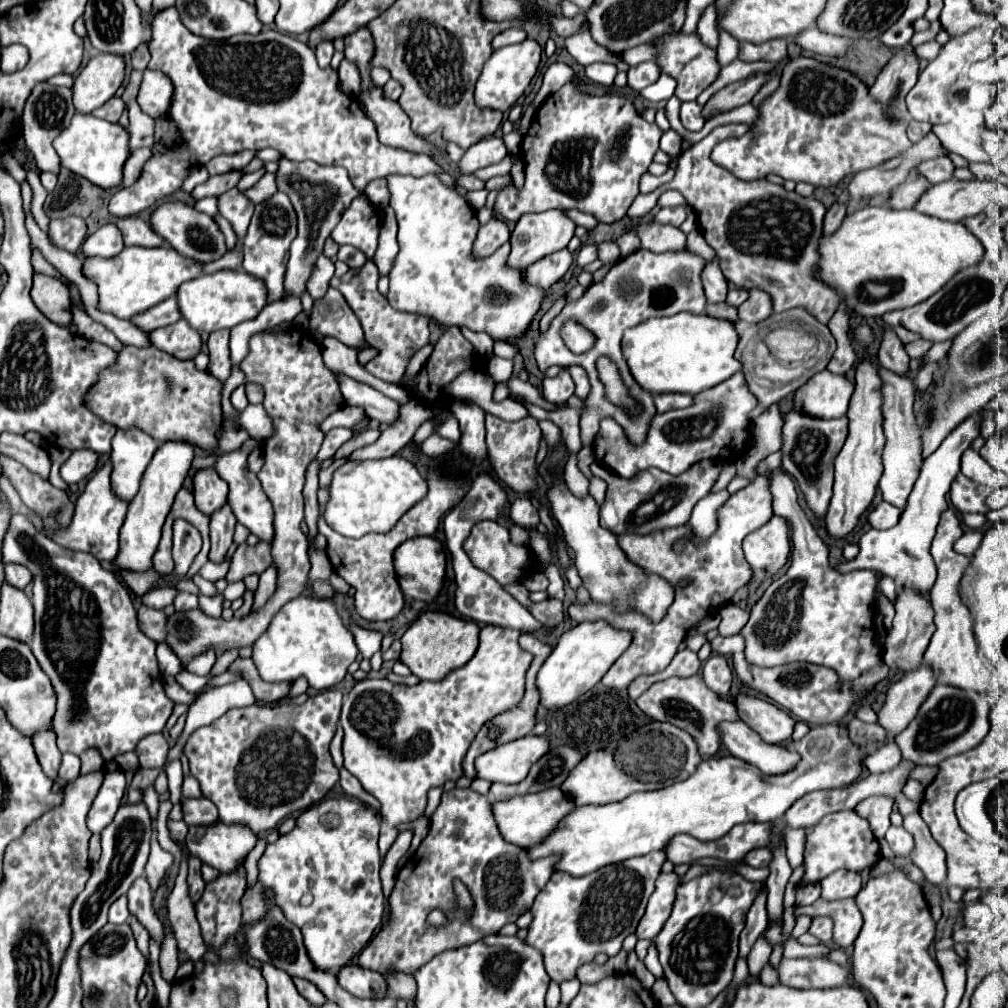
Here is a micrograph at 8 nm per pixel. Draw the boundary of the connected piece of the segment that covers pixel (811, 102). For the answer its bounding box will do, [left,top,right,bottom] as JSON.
[712,58,912,186]

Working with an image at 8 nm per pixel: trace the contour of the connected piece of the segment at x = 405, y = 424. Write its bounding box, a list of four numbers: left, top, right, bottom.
[348,399,434,462]

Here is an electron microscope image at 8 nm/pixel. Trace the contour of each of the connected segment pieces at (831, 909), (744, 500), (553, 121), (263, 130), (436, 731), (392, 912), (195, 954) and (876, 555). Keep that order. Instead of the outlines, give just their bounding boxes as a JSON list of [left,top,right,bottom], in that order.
[[794,898,862,948],[568,474,774,688],[494,82,662,224],[108,6,446,218],[340,626,532,856],[358,788,552,976],[168,851,208,962],[834,404,992,592]]

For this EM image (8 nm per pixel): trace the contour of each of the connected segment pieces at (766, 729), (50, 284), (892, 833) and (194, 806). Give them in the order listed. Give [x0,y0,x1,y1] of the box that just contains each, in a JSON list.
[[734,694,796,744],[32,274,72,326],[886,826,914,854],[180,796,218,826]]

